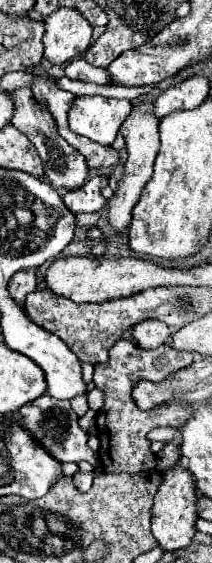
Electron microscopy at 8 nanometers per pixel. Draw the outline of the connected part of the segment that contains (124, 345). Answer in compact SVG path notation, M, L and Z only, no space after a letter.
M117 340L111 348L109 348L109 360L105 364L97 364L95 366L95 374L93 374L93 382L99 390L105 392L105 406L99 410L97 414L97 436L101 440L101 448L99 448L99 458L103 464L103 470L107 472L129 472L129 474L137 474L143 470L155 470L157 458L151 452L151 442L147 442L145 434L157 426L183 426L183 422L187 422L187 418L191 416L191 406L179 406L179 404L171 404L171 406L157 406L155 410L143 412L135 406L133 398L131 398L131 390L135 386L135 382L139 380L163 380L165 376L169 376L171 372L189 366L191 364L191 354L189 352L179 352L167 344L155 348L155 350L143 350L139 346L135 346L131 340Z

